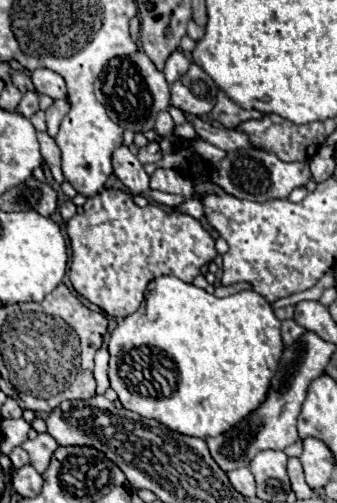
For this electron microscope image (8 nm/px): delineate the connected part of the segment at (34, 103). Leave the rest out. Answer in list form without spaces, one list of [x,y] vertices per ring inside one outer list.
[[[26,92],[26,94],[24,94],[24,98],[22,98],[22,102],[18,104],[18,112],[20,112],[22,116],[30,118],[34,112],[38,112],[38,110],[40,110],[38,102],[40,102],[40,96],[38,96],[36,92]]]

